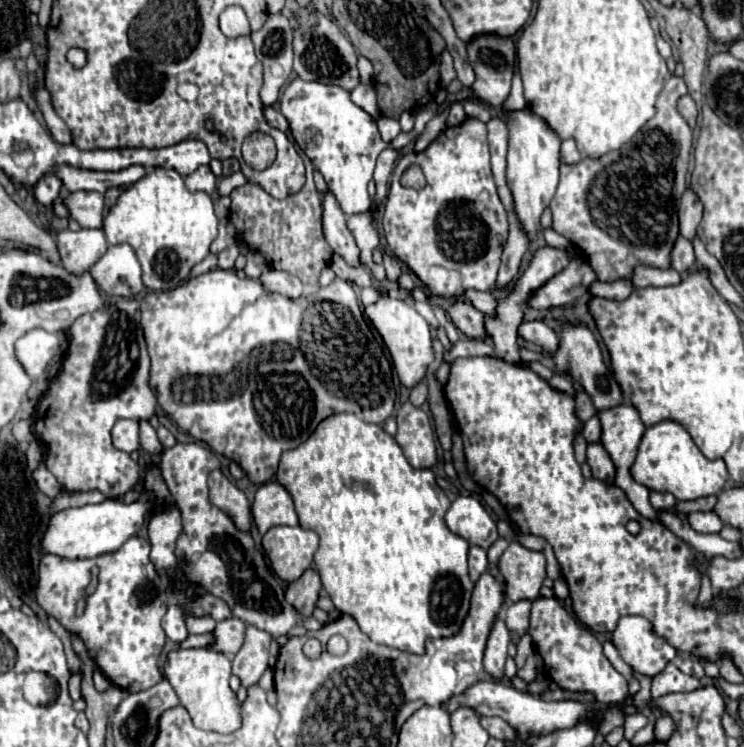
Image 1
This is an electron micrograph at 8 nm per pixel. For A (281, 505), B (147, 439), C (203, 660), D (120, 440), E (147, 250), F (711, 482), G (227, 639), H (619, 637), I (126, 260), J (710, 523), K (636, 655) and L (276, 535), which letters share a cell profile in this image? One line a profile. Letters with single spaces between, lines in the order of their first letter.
A
B
C
D
E
F
G
H K
I
J
L

